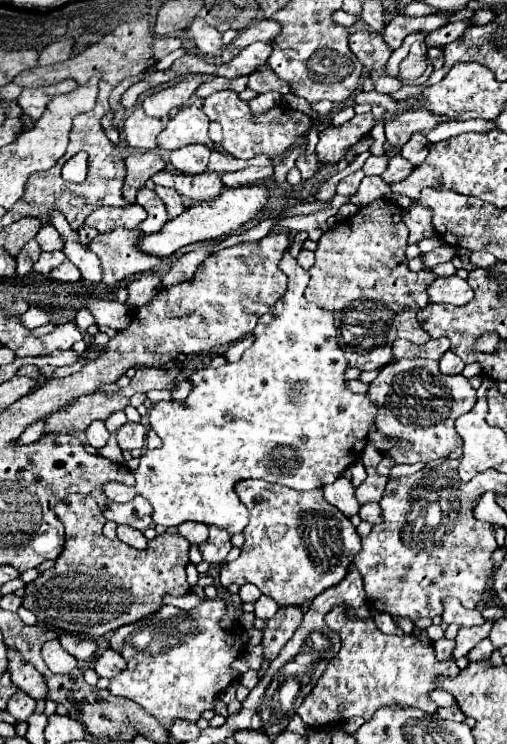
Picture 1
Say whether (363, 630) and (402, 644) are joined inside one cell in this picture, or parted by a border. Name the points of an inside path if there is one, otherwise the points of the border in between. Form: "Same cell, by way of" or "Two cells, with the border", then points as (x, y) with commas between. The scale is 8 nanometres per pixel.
Same cell, by way of (382, 637)

